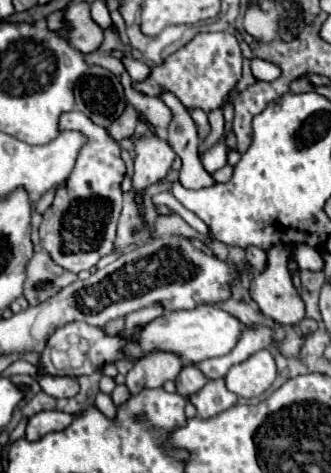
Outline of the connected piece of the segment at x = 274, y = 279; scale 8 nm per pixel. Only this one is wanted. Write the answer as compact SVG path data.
M276 245L268 253L278 255L278 261L270 261L268 269L252 279L248 295L258 303L266 317L280 325L296 325L304 319L306 307L288 273L290 249Z

